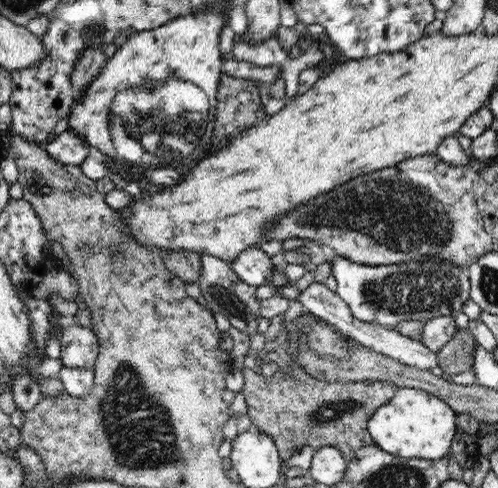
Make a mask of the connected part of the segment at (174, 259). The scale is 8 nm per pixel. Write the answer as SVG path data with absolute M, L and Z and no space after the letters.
M166 252L163 262L168 271L184 283L200 284L203 273L202 256L193 252Z

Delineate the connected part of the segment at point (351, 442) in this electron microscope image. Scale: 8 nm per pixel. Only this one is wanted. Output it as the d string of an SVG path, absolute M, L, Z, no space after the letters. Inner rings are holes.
M232 326L224 332L224 337L230 349L233 371L244 378L242 395L245 397L252 427L275 442L280 450L280 456L282 454L288 456L290 450L294 450L294 446L284 444L288 438L292 438L298 446L302 446L306 453L317 451L322 447L336 447L348 461L354 458L358 450L373 444L373 438L367 431L367 422L379 406L386 404L396 394L399 386L394 382L327 383L308 376L291 360L287 363L295 369L299 379L283 373L276 374L272 378L263 374L258 375L244 364L244 358L249 352L250 337ZM282 430L288 434L282 436Z

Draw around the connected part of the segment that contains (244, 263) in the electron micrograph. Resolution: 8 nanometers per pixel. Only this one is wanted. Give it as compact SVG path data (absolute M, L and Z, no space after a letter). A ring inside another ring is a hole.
M258 247L242 251L230 266L241 280L255 287L270 283L276 274L272 257Z

